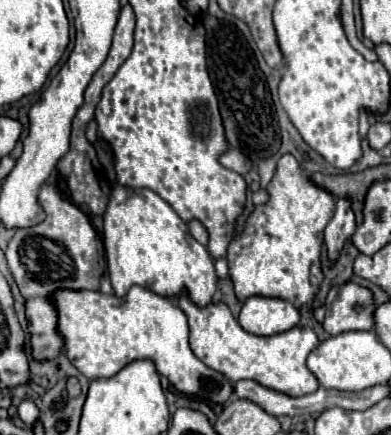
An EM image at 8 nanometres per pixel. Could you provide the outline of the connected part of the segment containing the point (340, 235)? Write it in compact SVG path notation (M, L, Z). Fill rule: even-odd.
M338 199L334 217L330 219L330 223L326 225L326 231L324 231L326 247L328 247L328 259L332 261L332 265L336 263L344 243L350 239L354 229L356 229L356 219L354 219L354 213L350 209L350 201Z

